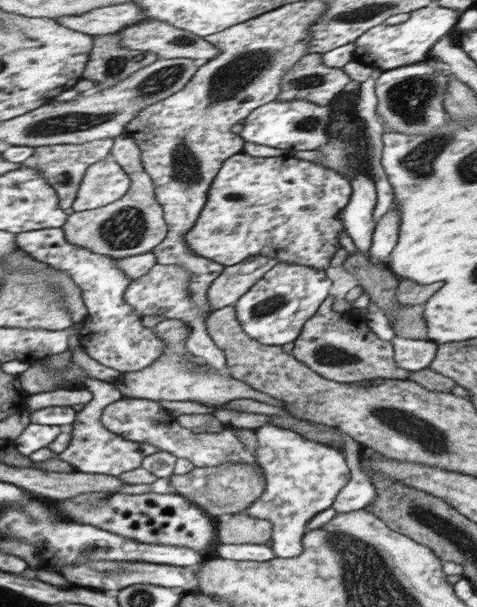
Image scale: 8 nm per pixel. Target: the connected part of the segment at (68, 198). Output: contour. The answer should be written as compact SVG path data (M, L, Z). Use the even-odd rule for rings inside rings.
M114 138L107 140L96 140L95 142L88 142L86 144L55 144L55 146L40 146L23 167L38 168L44 178L48 178L48 183L56 188L58 196L61 197L60 205L66 208L73 208L74 202L79 198L84 178L90 170L90 166L103 162L108 156L113 155L113 149L115 148Z

